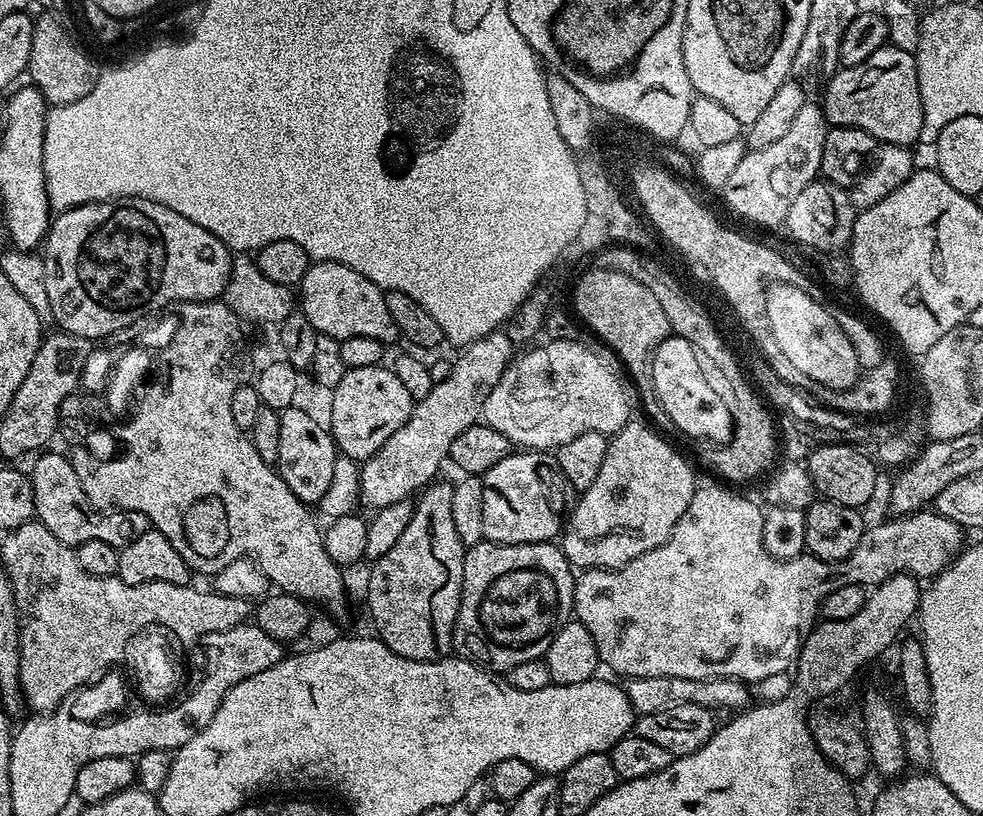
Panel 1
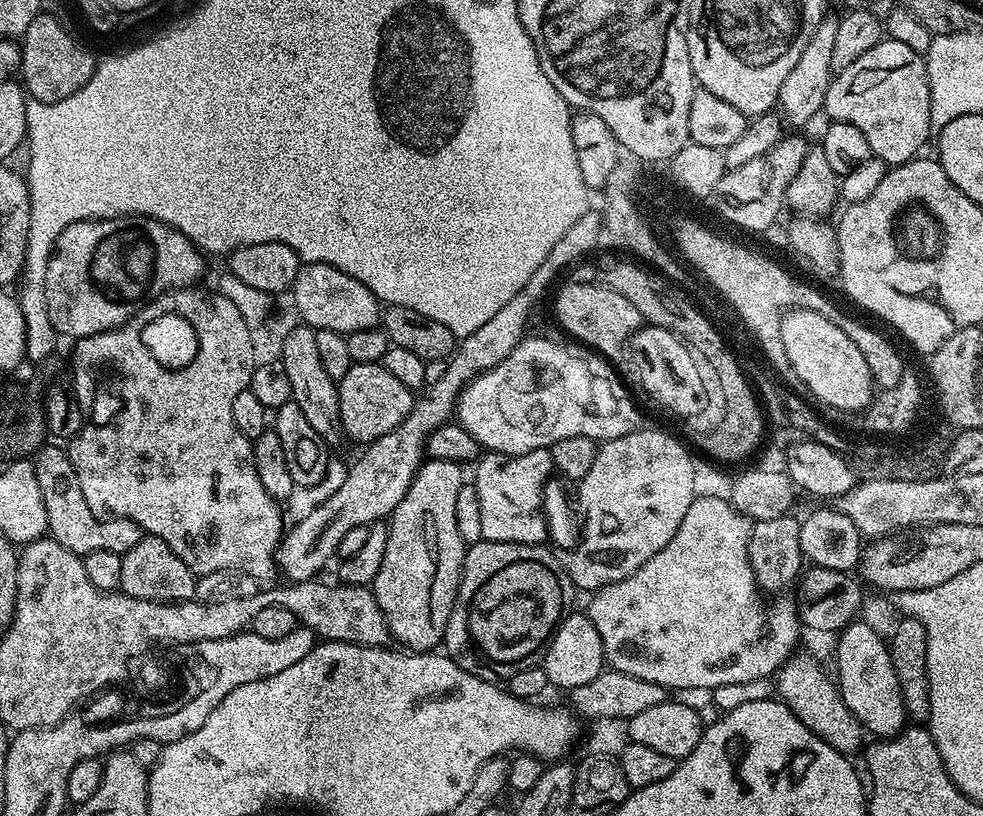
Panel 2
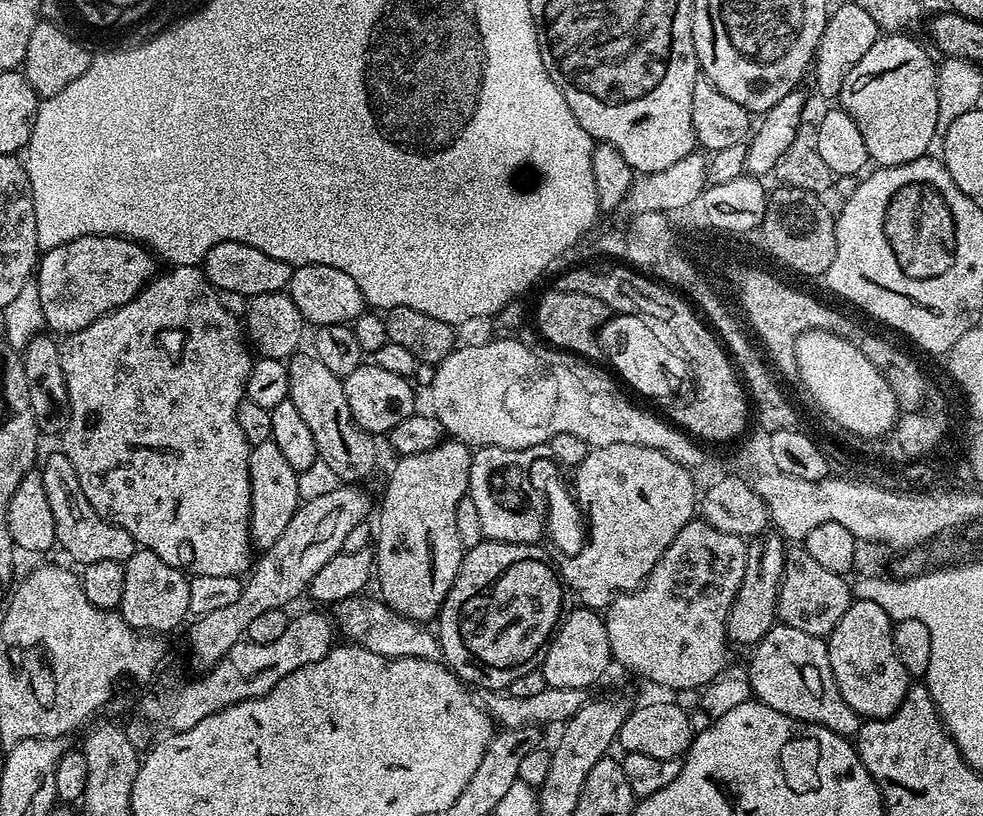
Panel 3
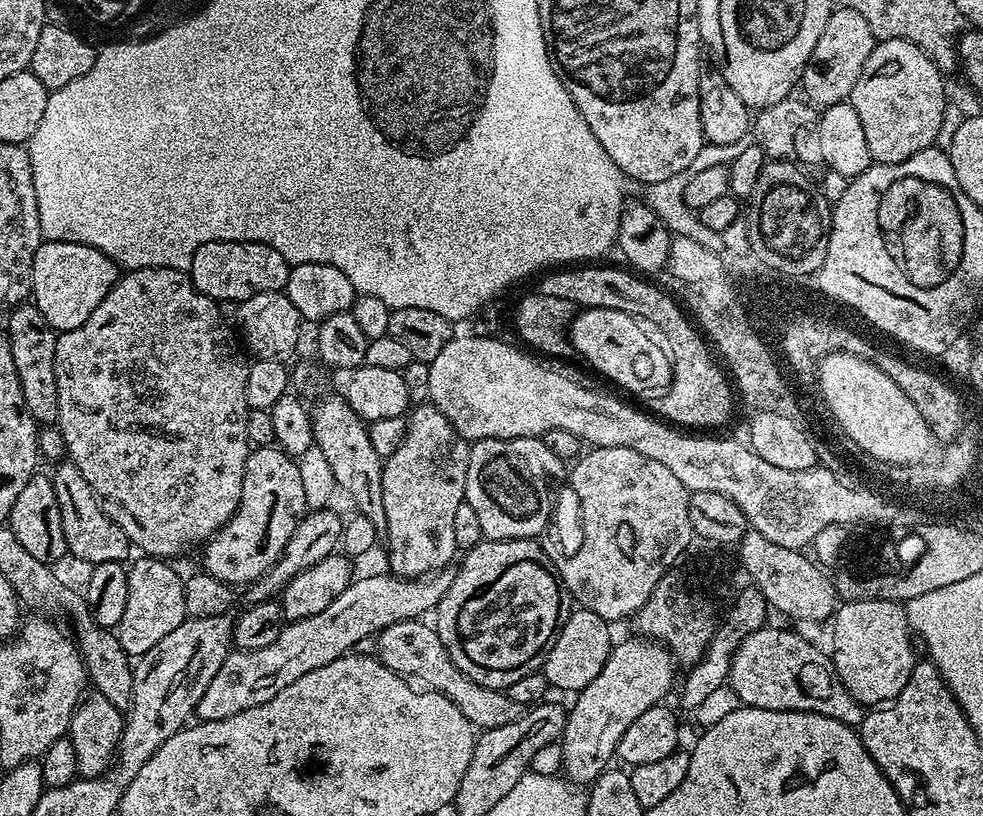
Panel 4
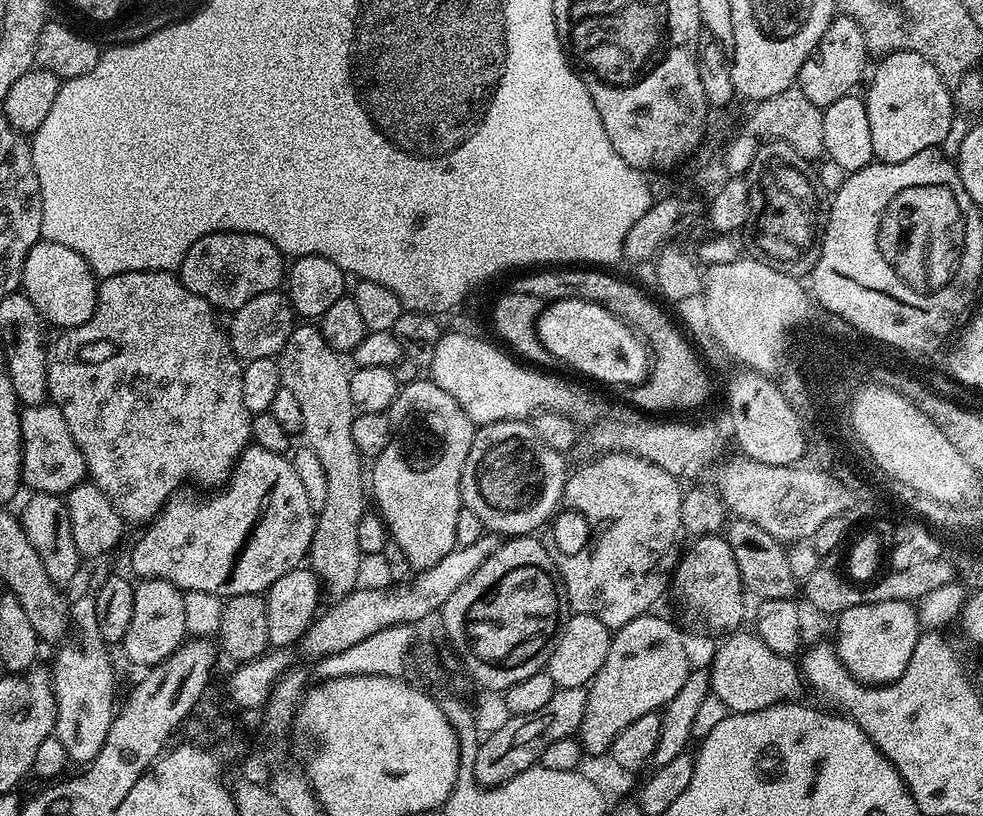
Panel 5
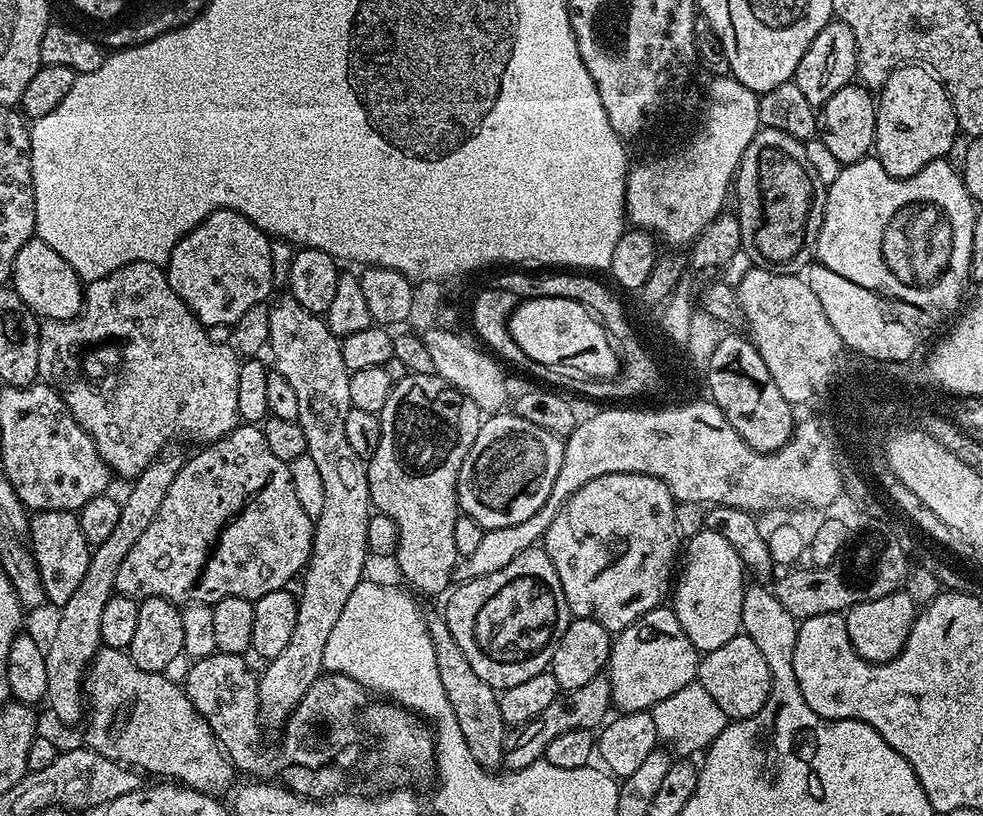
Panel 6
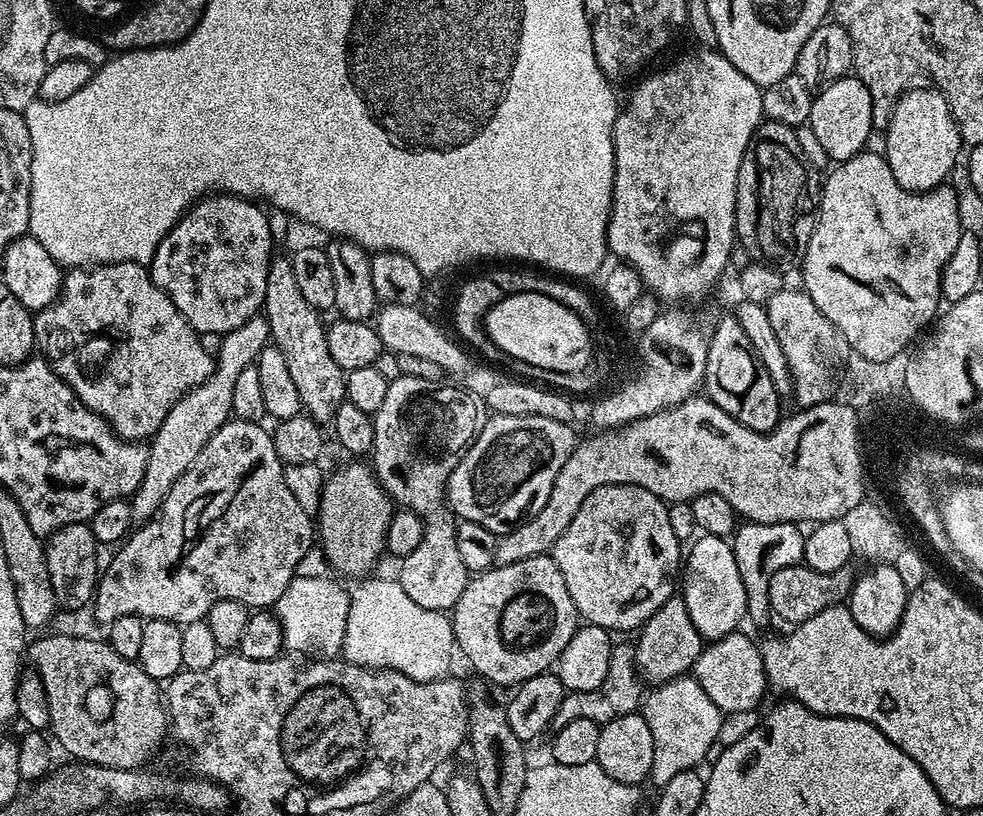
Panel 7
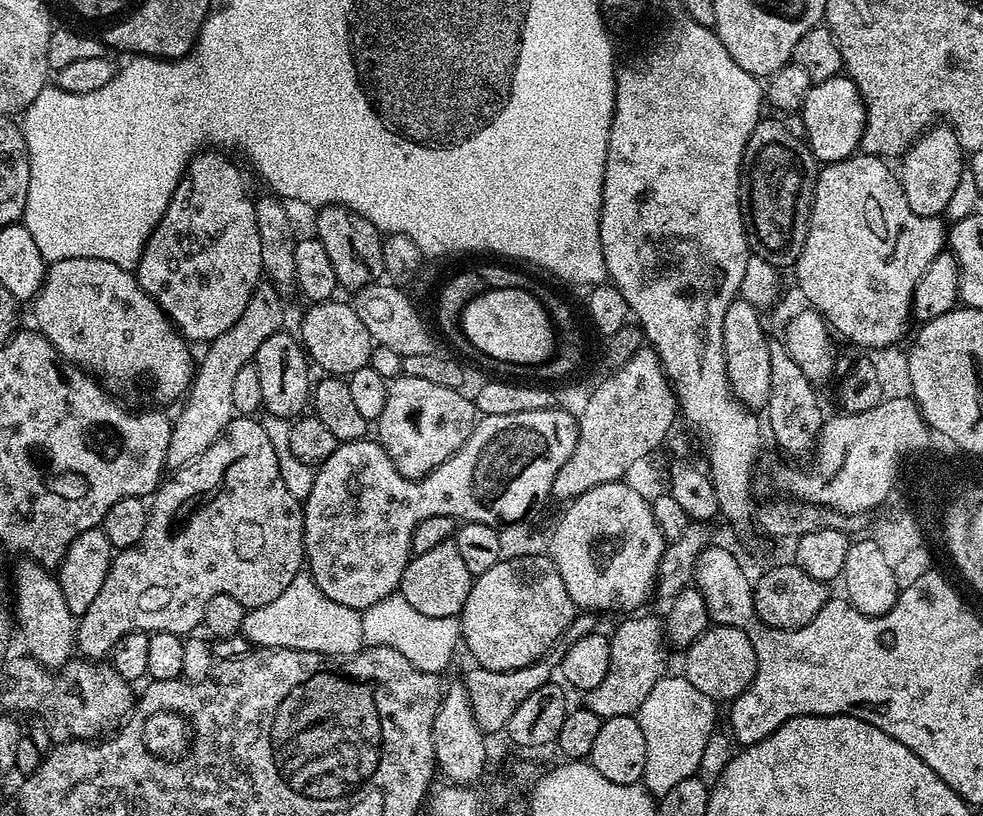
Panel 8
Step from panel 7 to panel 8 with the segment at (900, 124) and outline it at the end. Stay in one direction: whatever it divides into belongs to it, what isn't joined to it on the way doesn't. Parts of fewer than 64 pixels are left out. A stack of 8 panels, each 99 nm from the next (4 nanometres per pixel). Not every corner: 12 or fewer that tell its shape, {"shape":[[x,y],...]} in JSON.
{"shape":[[951,127],[921,132],[898,168],[919,216],[944,214],[966,176]]}

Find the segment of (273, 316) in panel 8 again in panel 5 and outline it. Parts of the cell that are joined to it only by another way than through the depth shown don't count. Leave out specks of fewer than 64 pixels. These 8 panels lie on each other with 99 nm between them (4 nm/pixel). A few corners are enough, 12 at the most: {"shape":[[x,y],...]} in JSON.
{"shape":[[96,597],[70,604],[50,663],[55,735],[73,765],[98,758],[118,711]]}

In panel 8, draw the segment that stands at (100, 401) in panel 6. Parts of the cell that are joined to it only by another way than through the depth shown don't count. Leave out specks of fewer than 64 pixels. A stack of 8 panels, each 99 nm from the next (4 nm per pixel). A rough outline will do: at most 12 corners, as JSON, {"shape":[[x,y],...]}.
{"shape":[[51,261],[35,327],[112,384],[192,387],[189,341],[135,271]]}

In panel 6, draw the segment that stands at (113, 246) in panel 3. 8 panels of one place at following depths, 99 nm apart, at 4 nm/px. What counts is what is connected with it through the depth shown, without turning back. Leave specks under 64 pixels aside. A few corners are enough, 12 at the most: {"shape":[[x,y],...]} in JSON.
{"shape":[[33,238],[14,258],[11,287],[44,320],[84,307],[82,278]]}

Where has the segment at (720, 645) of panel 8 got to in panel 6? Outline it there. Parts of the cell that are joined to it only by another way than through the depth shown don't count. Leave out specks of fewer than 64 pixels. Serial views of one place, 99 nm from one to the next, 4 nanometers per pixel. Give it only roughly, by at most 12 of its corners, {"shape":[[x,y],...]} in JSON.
{"shape":[[749,636],[701,655],[698,684],[729,721],[758,714],[770,666]]}

